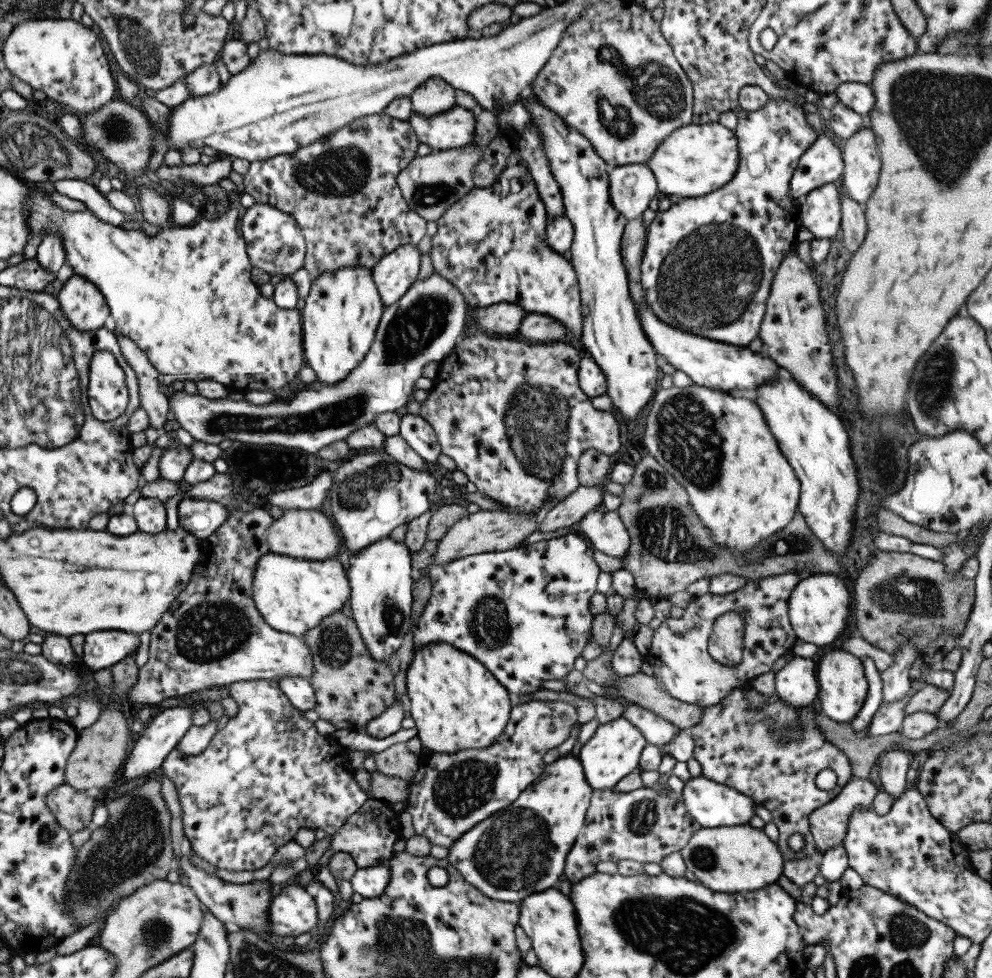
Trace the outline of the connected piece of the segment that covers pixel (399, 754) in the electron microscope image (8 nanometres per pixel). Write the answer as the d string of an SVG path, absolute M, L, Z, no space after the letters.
M404 742L397 744L391 751L374 754L378 772L388 776L396 776L410 782L418 770L420 756L410 753Z

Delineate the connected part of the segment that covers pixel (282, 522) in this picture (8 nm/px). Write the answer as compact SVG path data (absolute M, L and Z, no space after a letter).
M316 509L283 511L284 514L272 522L265 535L270 552L304 560L336 558L342 540L336 534L329 516Z

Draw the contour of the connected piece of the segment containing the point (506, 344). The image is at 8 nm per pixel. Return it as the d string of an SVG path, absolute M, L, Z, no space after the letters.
M467 316L465 330L459 342L456 343L450 354L438 363L438 372L433 378L433 386L428 391L426 400L420 403L419 415L429 421L430 426L434 429L441 452L450 456L456 463L457 470L460 470L468 481L474 483L478 489L477 492L498 504L502 511L514 510L515 513L522 515L541 514L542 506L550 499L565 500L581 486L576 479L576 473L578 460L585 450L594 448L608 456L618 452L621 446L620 440L623 438L624 424L622 420L616 420L614 411L602 412L602 410L594 408L591 398L580 388L578 372L580 359L584 352L579 345L562 342L531 345L513 338L501 338L498 335L486 334L484 330L480 332L478 326L474 322L470 322L470 318Z

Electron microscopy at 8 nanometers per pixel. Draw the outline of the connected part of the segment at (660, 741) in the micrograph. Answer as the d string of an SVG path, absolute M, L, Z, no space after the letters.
M633 703L624 706L624 712L621 716L642 732L647 744L660 748L668 746L681 730L680 727L654 714L651 710Z

